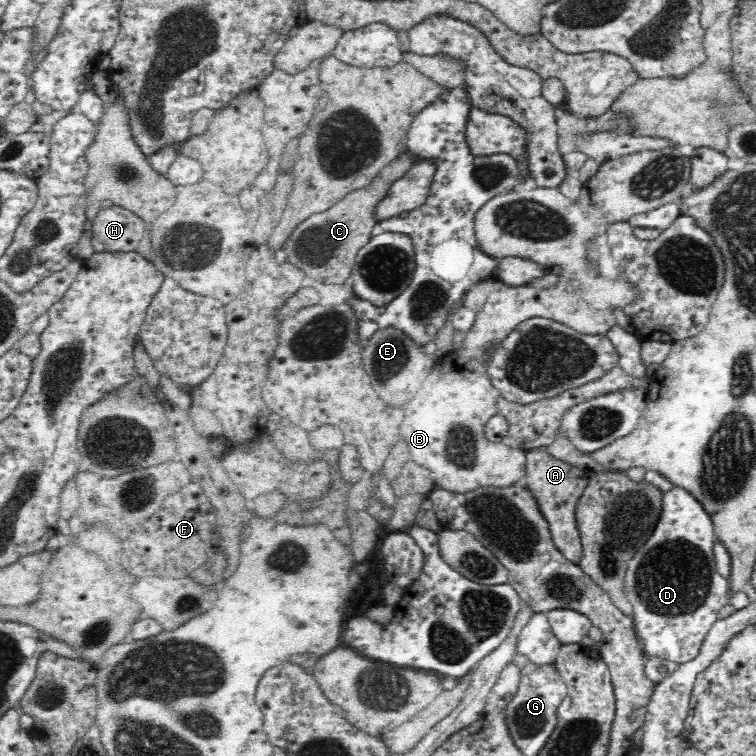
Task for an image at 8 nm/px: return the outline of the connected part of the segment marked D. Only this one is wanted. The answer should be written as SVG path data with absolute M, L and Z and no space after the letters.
M676 486L663 493L661 501L662 510L652 534L627 562L625 595L632 603L635 632L646 656L664 656L680 664L692 660L692 657L697 655L702 639L718 620L718 612L722 605L732 603L737 610L740 610L751 603L753 596L745 591L727 598L725 594L727 581L724 575L718 573L713 555L717 541L713 524L696 497Z

